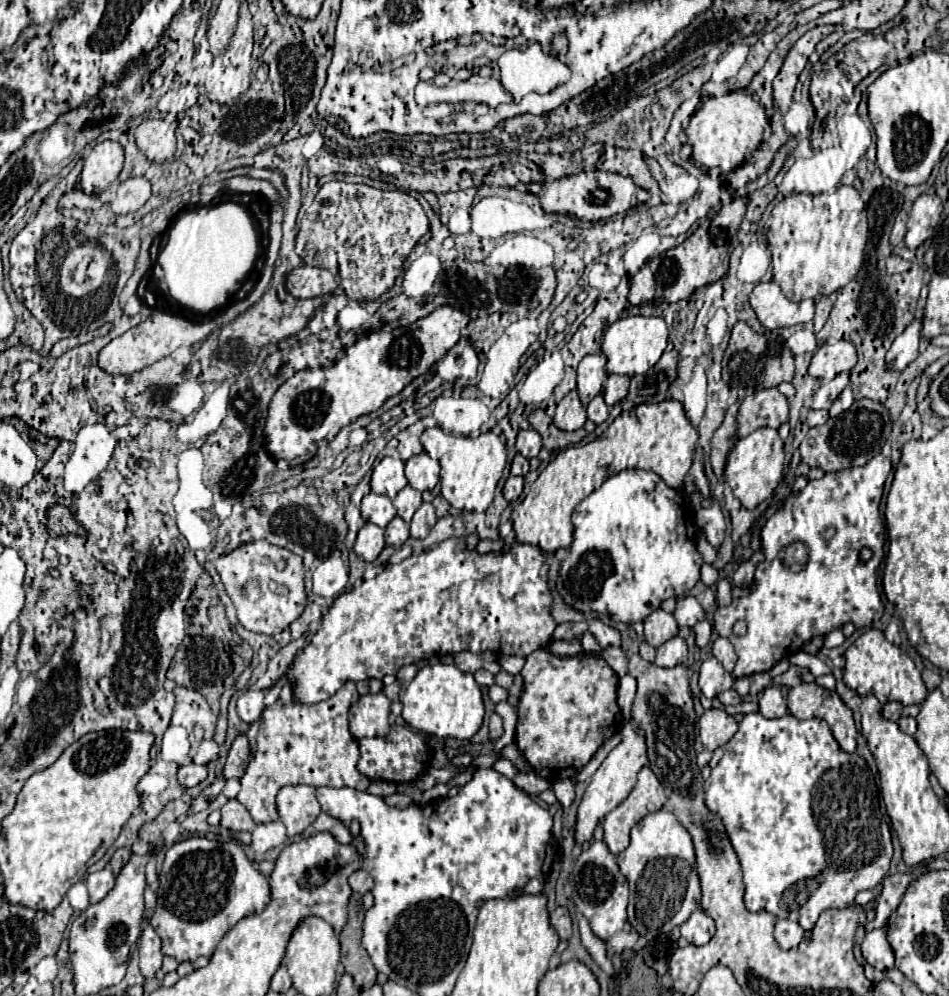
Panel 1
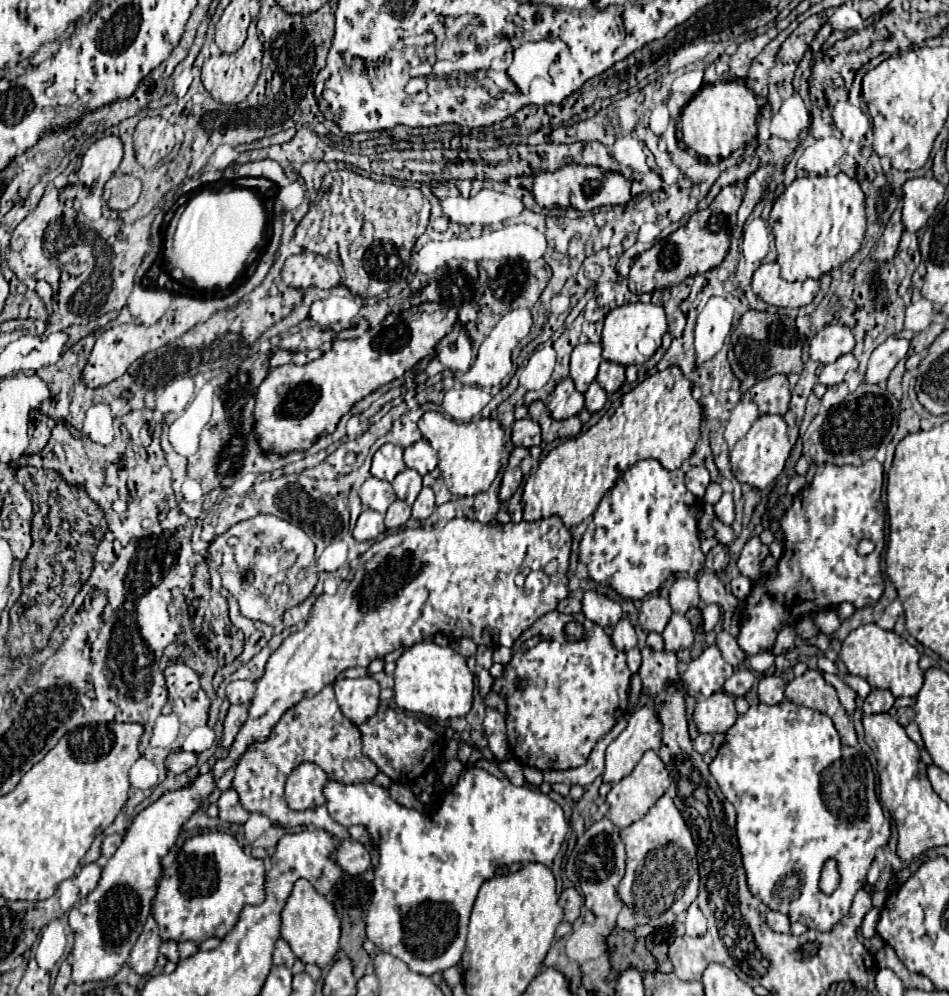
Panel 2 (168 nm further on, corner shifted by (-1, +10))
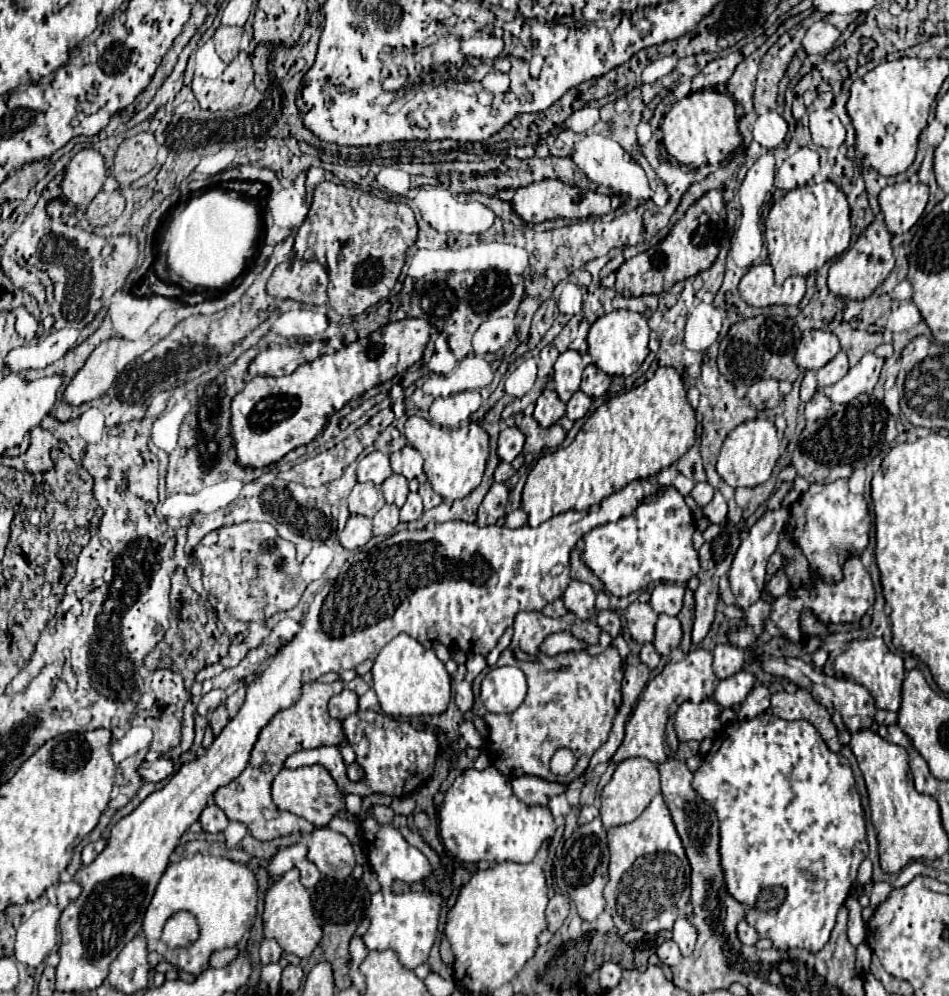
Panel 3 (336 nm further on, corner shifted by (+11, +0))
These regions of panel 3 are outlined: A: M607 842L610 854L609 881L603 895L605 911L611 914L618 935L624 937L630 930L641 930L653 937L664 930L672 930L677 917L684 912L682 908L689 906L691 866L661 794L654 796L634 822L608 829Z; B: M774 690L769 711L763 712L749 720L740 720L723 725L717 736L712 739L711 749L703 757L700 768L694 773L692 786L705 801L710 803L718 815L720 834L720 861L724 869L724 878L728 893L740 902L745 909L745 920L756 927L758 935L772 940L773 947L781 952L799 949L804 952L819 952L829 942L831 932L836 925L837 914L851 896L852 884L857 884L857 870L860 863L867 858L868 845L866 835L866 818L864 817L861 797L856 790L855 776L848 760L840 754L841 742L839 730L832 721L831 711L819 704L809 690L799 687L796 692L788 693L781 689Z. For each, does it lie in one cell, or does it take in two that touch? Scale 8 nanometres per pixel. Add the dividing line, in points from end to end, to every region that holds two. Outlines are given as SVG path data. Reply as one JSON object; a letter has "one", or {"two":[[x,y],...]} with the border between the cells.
{"A":"one","B":{"two":[[769,711],[783,719],[807,720],[826,745],[838,753]]}}

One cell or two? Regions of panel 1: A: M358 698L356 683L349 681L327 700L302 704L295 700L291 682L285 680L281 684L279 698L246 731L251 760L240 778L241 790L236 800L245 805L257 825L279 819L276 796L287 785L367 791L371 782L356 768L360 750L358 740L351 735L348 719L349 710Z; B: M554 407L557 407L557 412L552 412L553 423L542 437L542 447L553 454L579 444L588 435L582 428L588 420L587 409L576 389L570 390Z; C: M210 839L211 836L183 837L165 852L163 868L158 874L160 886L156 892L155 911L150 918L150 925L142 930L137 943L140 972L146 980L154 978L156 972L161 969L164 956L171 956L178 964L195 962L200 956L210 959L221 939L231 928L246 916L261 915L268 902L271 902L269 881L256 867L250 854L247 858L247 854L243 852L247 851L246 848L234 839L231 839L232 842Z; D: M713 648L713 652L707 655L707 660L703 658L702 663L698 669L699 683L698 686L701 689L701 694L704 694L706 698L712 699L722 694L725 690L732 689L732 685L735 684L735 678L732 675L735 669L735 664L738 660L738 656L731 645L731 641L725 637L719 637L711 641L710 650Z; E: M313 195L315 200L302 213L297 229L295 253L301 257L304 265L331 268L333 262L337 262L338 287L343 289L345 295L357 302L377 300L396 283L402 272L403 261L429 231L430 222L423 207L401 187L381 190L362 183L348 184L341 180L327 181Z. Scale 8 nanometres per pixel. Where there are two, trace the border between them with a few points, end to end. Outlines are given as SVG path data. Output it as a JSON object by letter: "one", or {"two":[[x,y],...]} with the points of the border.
{"A":"one","B":{"two":[[553,423],[561,429],[569,431],[581,427]]},"C":{"two":[[150,924],[160,938],[161,951],[164,955]]},"D":{"two":[[710,655],[715,657],[731,673]]},"E":"one"}

